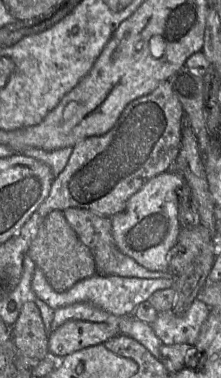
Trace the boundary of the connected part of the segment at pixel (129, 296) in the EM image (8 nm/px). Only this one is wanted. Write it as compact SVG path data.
M36 265L31 286L36 297L43 300L53 310L77 302L89 302L113 315L126 316L131 315L136 306L148 300L155 291L173 288L174 279L145 279L95 273L93 276L77 282L67 291L56 292L46 280L43 271Z

